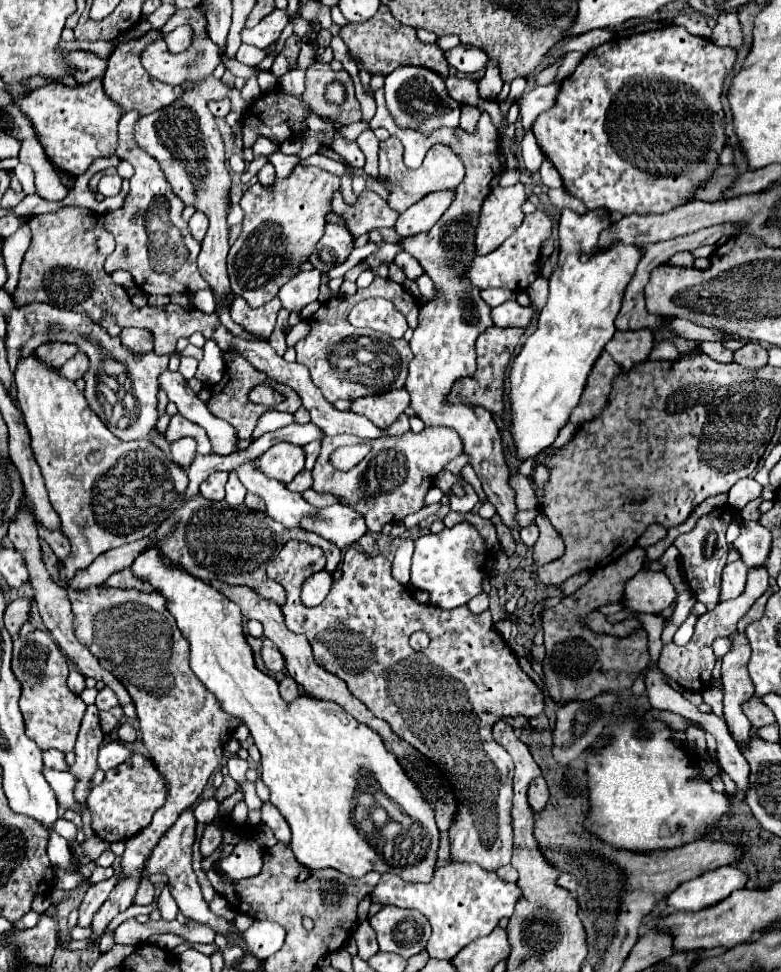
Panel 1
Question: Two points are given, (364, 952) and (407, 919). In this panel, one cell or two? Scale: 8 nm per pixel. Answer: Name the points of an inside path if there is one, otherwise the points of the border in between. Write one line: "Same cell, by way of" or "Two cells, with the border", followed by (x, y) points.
Two cells, with the border (368, 919), (371, 928), (376, 932), (376, 939), (380, 951)

